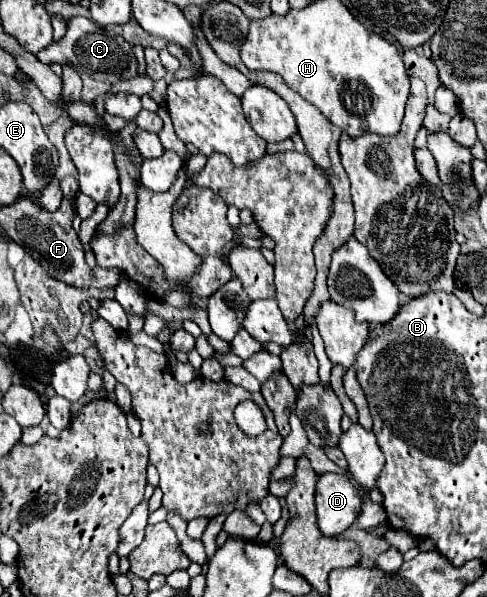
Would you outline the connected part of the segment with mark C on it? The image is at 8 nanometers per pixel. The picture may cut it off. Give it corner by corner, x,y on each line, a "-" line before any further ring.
85,16
71,18
67,24
67,34
59,42
53,42
49,48
37,52
37,58
43,64
71,62
75,66
75,70
89,74
95,80
105,80
111,84
115,84
123,78
137,76
137,60
135,60
131,44
121,34
117,34
113,28
101,26

